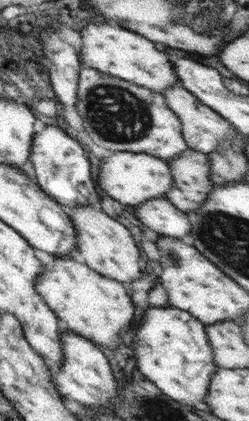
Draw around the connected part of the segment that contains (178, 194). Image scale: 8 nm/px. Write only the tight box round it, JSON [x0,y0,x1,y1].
[165,148,215,213]

